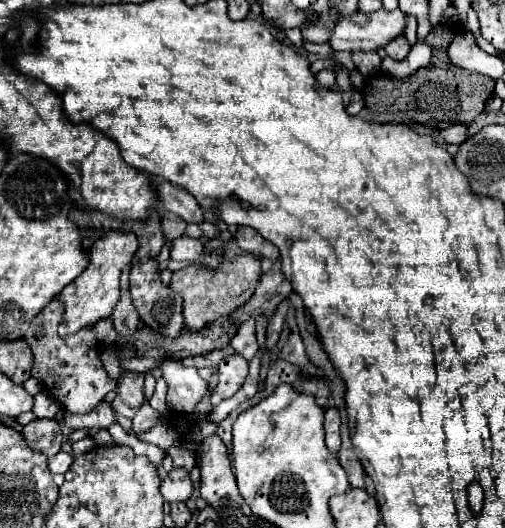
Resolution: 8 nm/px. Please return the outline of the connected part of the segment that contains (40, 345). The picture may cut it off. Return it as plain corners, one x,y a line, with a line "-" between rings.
53,299
35,319
31,321
31,327
27,329
25,343
29,345
33,353
33,369
31,375
41,381
43,389
53,395
69,413
89,413
103,397
117,387
117,381
109,377
105,371
101,357
99,357
99,341
95,339
95,327
87,325
75,335
59,337
57,327
63,319
63,303
59,299

